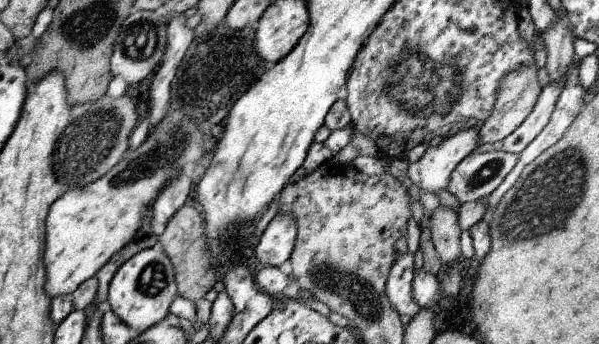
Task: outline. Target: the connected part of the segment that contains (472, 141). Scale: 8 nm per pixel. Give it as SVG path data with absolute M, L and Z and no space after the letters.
M474 126L442 138L439 145L430 146L420 159L410 163L406 174L409 183L436 195L440 190L446 191L450 176L460 161L482 147L479 130Z

